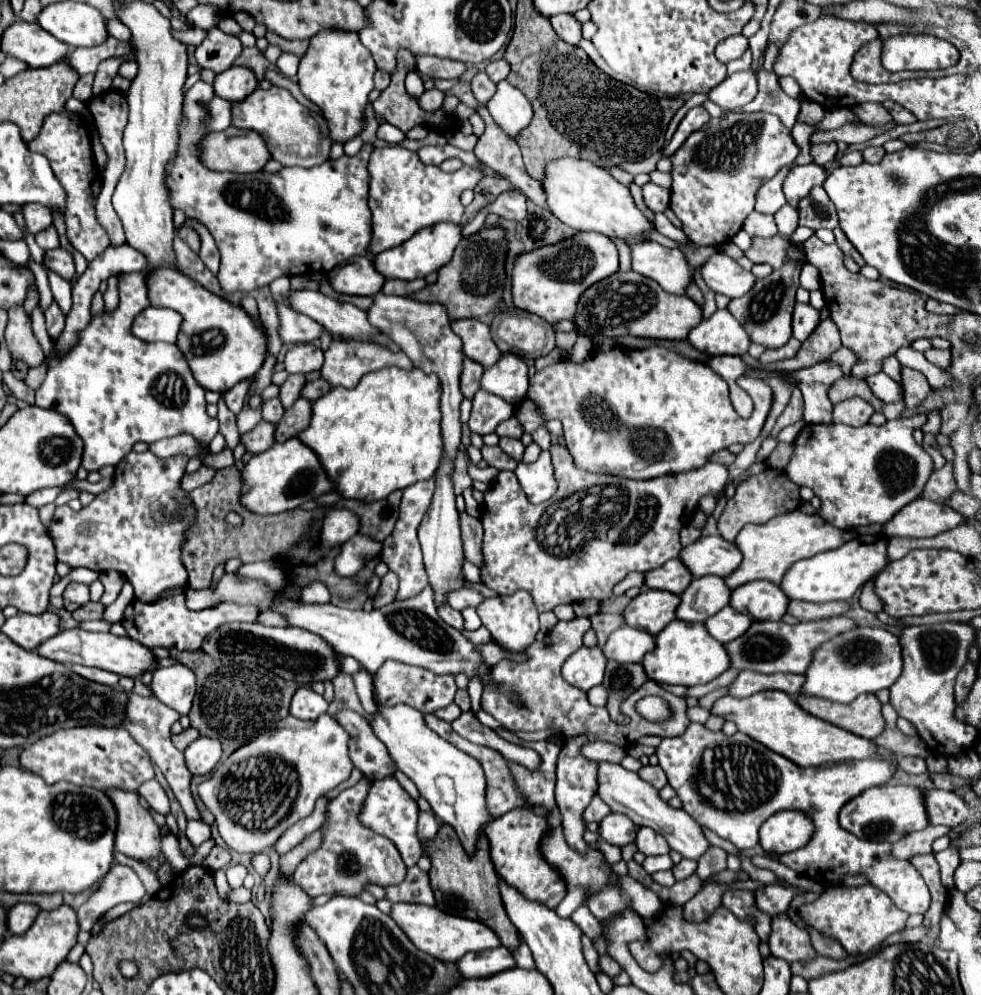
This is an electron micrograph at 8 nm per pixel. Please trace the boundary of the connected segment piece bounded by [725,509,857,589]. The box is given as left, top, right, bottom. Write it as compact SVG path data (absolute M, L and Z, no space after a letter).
M797 509L791 513L785 513L785 515L779 515L765 525L747 525L739 531L739 535L735 539L737 547L743 553L743 561L737 567L737 571L733 571L725 579L725 583L731 589L737 589L739 585L755 581L755 579L767 579L767 581L773 581L779 585L783 575L795 561L821 553L825 549L837 549L855 537L857 537L855 531L841 531L841 529L833 527L831 523L825 523L825 519L821 519L817 513L807 515Z

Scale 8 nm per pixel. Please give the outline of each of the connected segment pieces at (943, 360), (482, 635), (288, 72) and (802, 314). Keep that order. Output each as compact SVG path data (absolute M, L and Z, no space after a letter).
M929 349L929 351L925 351L925 357L939 369L947 369L951 363L951 353L945 349Z
M479 627L479 629L477 629L477 631L473 631L473 633L463 631L463 635L465 635L465 637L469 637L475 645L483 645L483 643L493 641L493 637L489 635L489 629L487 629L487 627Z
M281 53L281 57L277 59L277 69L285 75L285 77L293 77L297 75L297 67L299 67L299 57L293 53Z
M797 303L793 311L793 337L805 341L813 333L813 327L817 327L819 321L821 321L819 311L815 311L811 305Z

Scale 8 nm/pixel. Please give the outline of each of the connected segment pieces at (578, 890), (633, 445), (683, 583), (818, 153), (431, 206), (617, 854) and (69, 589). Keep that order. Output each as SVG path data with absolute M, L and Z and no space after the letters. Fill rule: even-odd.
M569 887L565 899L563 899L563 901L557 905L557 909L555 909L557 915L559 915L559 917L571 917L571 913L573 913L579 905L583 905L585 893L587 893L585 887Z
M613 347L611 351L605 351L605 353L599 353L599 351L593 351L585 361L581 363L571 363L571 361L557 361L549 367L543 367L541 371L537 371L533 377L531 377L531 387L527 391L527 399L535 403L537 411L541 413L543 421L551 421L551 419L559 419L561 425L563 425L563 433L565 433L565 445L569 449L569 453L573 455L575 459L575 465L585 469L585 471L593 471L593 473L603 473L603 475L621 475L621 477L627 477L627 479L653 479L653 477L659 477L659 475L667 475L667 473L683 473L683 471L689 471L689 469L697 469L697 467L703 467L707 463L707 459L715 453L715 451L721 451L721 449L727 449L729 445L733 443L741 443L741 445L747 445L751 441L755 441L765 425L765 419L771 411L771 403L773 403L773 391L771 387L759 379L759 377L739 377L737 379L737 385L741 389L747 391L747 395L753 399L753 413L749 419L743 419L737 415L737 411L733 409L731 401L729 401L729 385L727 381L717 375L707 363L697 363L697 361L691 361L679 353L673 353L665 347L647 347L647 349L625 349L625 347ZM599 425L617 425L613 431L605 431L601 429Z
M669 559L669 563L665 563L663 567L645 573L645 585L649 589L665 589L675 595L681 595L681 591L685 591L685 587L689 587L691 581L693 575L681 559Z
M815 143L813 145L813 155L815 155L817 165L827 165L829 161L835 159L835 153L837 153L835 143Z
M385 147L385 149L375 149L371 153L369 165L369 209L373 213L371 219L371 241L369 241L369 253L377 255L381 251L387 251L391 247L397 247L401 243L405 243L409 237L413 237L413 233L417 233L419 229L431 227L439 221L451 221L451 223L461 223L463 211L465 207L461 205L461 193L465 189L473 189L485 175L481 171L481 165L463 165L459 171L455 173L445 173L435 165L425 165L421 163L421 159L417 157L415 151L403 149L403 147Z
M601 837L597 839L597 849L601 851L601 855L609 861L609 865L615 865L621 861L621 849L619 847L613 847L609 843L605 843Z
M71 581L63 591L63 599L71 601L71 603L77 603L77 605L85 605L89 601L89 587L83 585L83 583Z

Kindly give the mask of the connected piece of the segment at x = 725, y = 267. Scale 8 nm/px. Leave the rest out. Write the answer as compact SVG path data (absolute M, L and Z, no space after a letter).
M725 253L711 255L701 265L701 277L709 285L709 289L713 289L715 293L723 293L731 299L745 295L755 283L753 273L743 271L739 263Z

